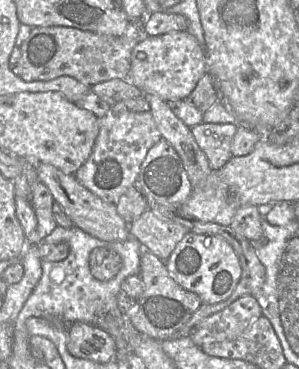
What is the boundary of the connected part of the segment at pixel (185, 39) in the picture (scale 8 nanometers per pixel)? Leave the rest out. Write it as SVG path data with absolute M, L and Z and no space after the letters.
M186 30L144 36L132 49L128 80L144 94L156 95L167 102L185 100L205 73L205 49Z

